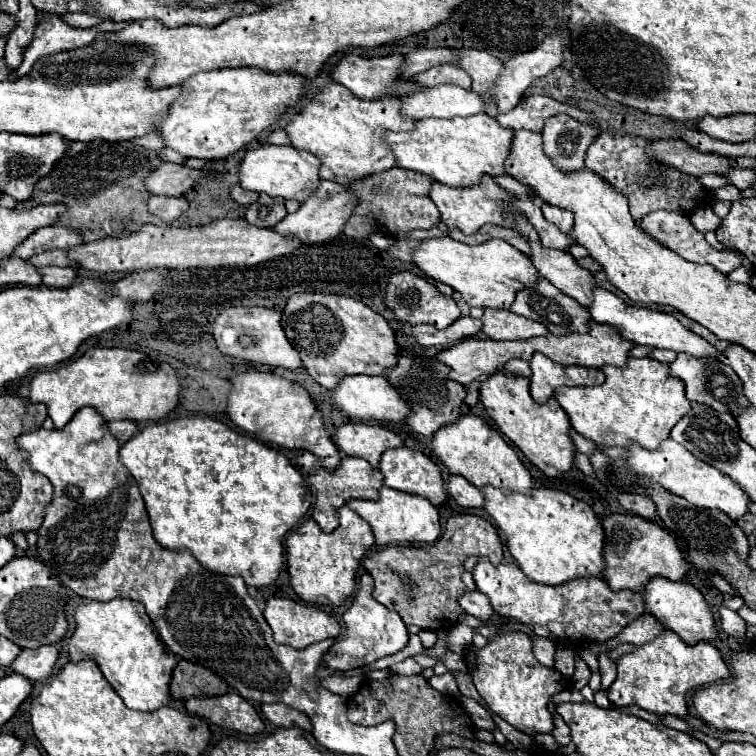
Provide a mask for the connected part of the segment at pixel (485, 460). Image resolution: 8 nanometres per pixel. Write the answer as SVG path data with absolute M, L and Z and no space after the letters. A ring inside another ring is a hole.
M459 416L455 422L437 430L431 438L431 446L439 460L447 466L451 474L467 478L473 486L481 488L491 484L503 492L531 492L531 474L515 454L515 450L503 440L503 436L493 430L479 416Z

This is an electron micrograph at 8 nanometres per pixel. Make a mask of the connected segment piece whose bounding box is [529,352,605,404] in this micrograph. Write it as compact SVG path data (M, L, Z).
M541 352L531 358L531 396L537 404L545 404L559 386L595 386L605 382L605 374L585 366L565 366L549 360Z

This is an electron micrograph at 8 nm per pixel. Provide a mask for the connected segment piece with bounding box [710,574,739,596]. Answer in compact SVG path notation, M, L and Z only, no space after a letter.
M710 574L710 579L714 586L722 593L731 594L733 596L739 596L736 590L720 575Z

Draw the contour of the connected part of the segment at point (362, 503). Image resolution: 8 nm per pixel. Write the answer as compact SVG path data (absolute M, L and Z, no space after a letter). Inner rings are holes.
M383 486L379 490L379 500L347 500L347 506L357 512L373 530L375 542L379 546L391 544L431 544L439 538L439 512L423 496L399 492Z

